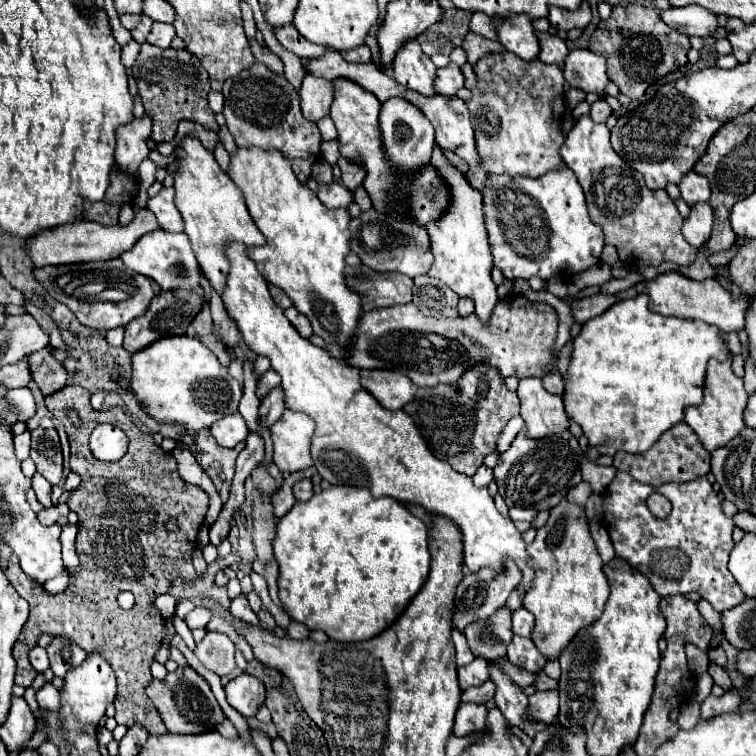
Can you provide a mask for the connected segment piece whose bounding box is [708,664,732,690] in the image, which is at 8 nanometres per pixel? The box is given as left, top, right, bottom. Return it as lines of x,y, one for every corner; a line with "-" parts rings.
710,664
708,668
708,674
714,678
714,682
718,686
722,686
724,690
732,690
732,682
730,682
730,676
726,674
726,670
722,666
716,666
716,664

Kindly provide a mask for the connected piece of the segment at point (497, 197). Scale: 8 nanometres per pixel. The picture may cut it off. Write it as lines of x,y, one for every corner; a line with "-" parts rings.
570,168
552,170
540,178
488,176
484,218
494,266
510,280
532,276
548,280
558,274
584,272
600,262
604,248
602,228
590,220
582,186

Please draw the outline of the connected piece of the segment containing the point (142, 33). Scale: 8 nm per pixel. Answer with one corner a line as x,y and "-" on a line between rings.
142,14
142,20
140,20
140,24
132,30
132,36
134,36
134,40
136,42
146,42
146,36
148,36
148,32
150,32
150,26
154,24
154,20
150,20
146,14

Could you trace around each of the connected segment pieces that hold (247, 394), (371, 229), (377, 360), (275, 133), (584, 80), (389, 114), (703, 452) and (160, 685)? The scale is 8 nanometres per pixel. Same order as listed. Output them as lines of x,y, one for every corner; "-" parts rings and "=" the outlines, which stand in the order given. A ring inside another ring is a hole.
249,362
243,364
243,374
243,396
240,400
238,410
240,414
242,414
249,431
259,434
264,439
265,459
268,463
267,472
274,478
272,474
276,474
276,472
280,472
280,470
272,461
273,442
270,437
270,431
261,428
259,425
258,409
261,402
256,396
256,379
252,374
=
372,208
368,212
362,212
360,218
352,218
350,232
352,252
356,252
360,260
376,272
402,272
410,278
416,278
426,274
430,270
430,264
434,262
434,256
430,252
430,236
426,228
418,226
416,222
396,220
=
512,294
500,300
488,326
484,326
476,314
466,318
430,318
424,316
414,304
400,304
362,314
358,340
352,344
348,362
356,368
388,368
402,372
420,388
454,384
478,362
498,368
502,378
544,378
550,374
548,366
556,364
558,360
558,356
552,352
556,334
556,310
542,302
530,302
522,294
=
256,62
252,68
240,72
240,80
226,80
224,84
224,118
230,134
240,148
276,148
290,162
298,182
306,184
312,174
314,162
320,158
320,130
314,122
306,120
300,110
300,96
284,76
270,72
264,64
=
576,48
568,54
564,78
570,86
584,92
594,92
598,96
606,96
606,86
610,82
604,56
594,54
586,48
=
402,98
386,100
386,104
382,104
382,110
380,110
380,124
382,124
382,138
384,138
386,156
394,162
394,166
398,170
414,172
422,164
430,162
432,148
436,144
434,142
434,128
430,124
430,120
426,120
426,116
422,116
422,112
418,112
418,108
414,108
410,102
406,102
=
680,422
674,428
670,428
664,436
660,436
660,440
642,454
618,452
614,456
614,468
626,470
636,480
642,480
642,484
658,488
666,482
688,482
698,476
706,476
710,472
710,452
700,444
690,426
686,422
=
190,666
184,668
176,668
174,672
168,672
168,676
158,682
152,680
152,684
148,686
148,696
154,702
154,706
158,708
168,732
172,734
204,734
204,732
212,732
216,730
216,726
220,722
226,720
220,704
216,702
208,682

